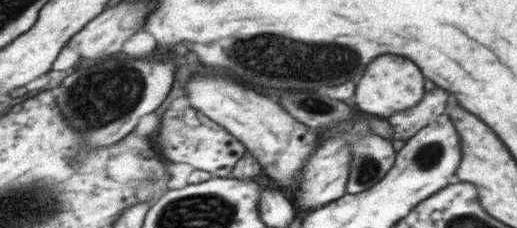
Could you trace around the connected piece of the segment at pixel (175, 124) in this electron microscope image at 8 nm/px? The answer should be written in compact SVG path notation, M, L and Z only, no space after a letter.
M168 109L162 119L162 127L158 133L158 147L166 151L166 159L172 163L188 163L196 169L214 173L218 177L226 177L236 161L242 159L247 149L224 127L212 121L206 114L198 113L194 109Z

